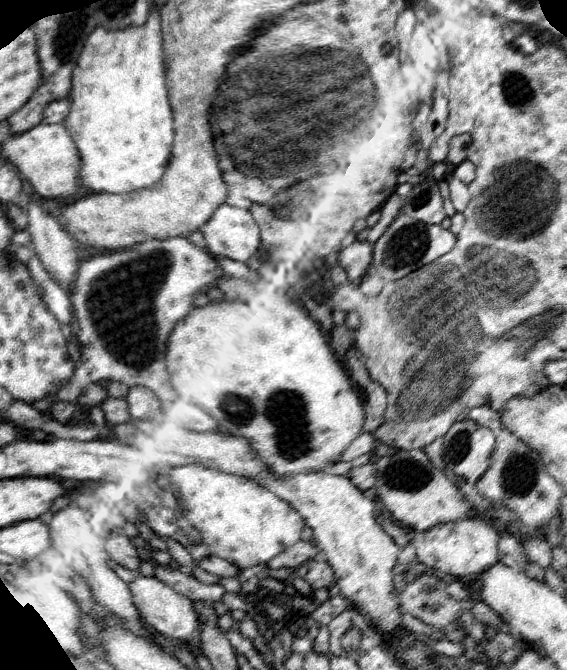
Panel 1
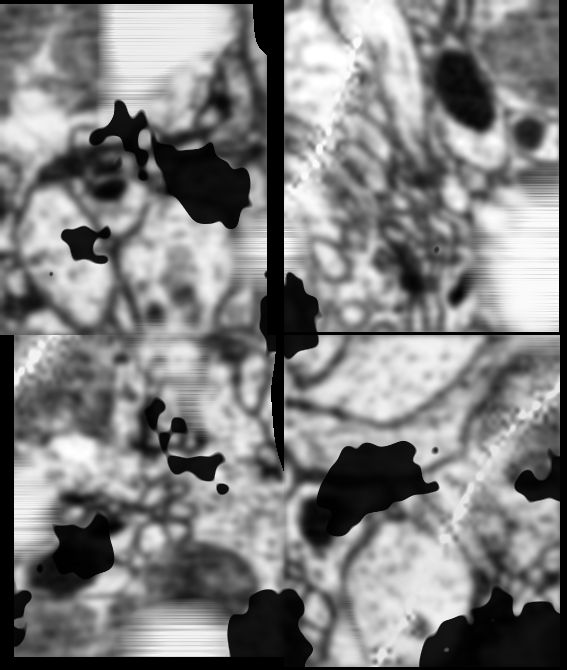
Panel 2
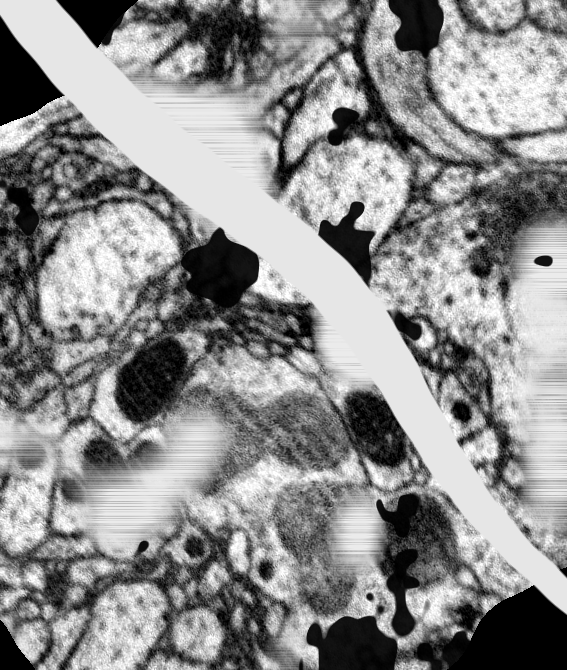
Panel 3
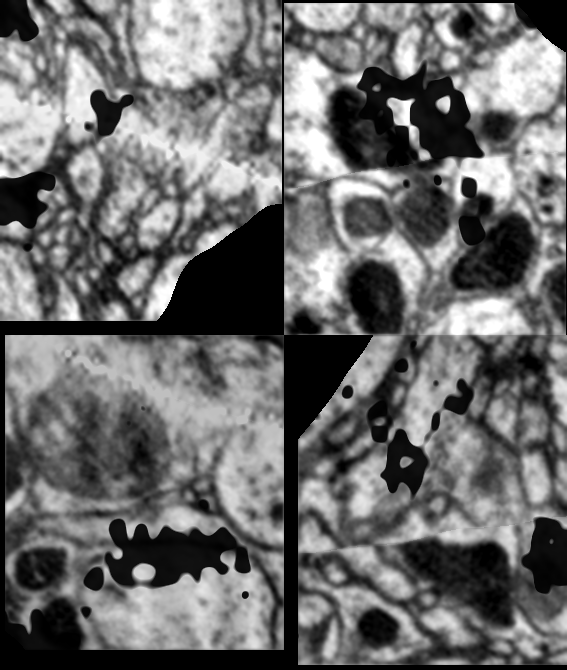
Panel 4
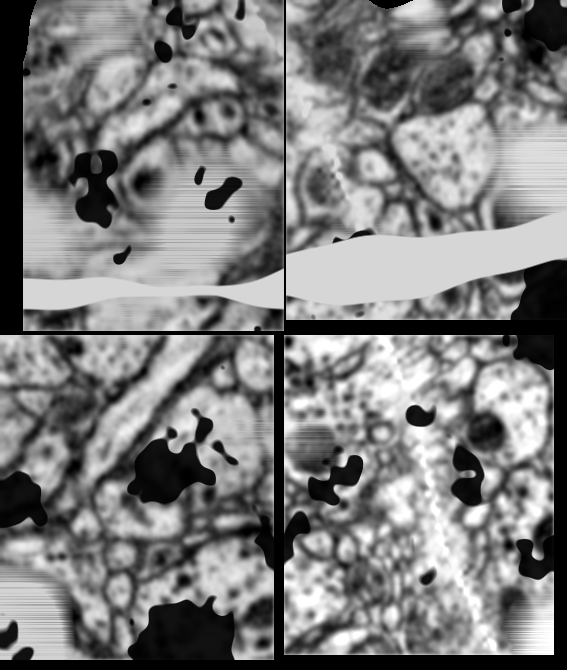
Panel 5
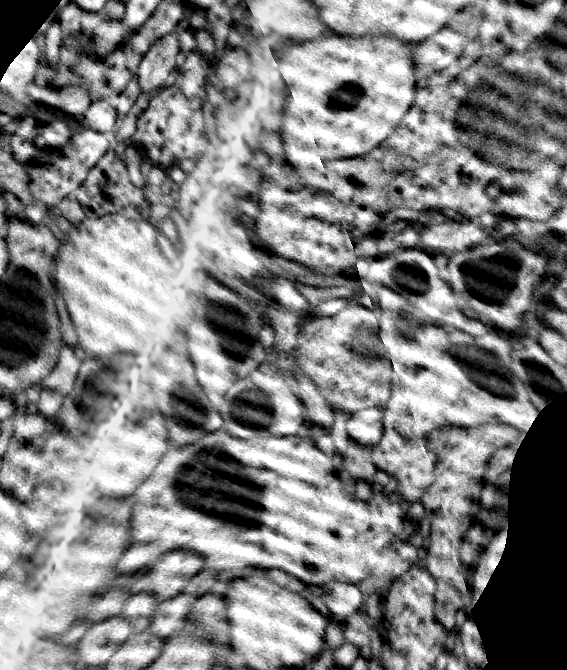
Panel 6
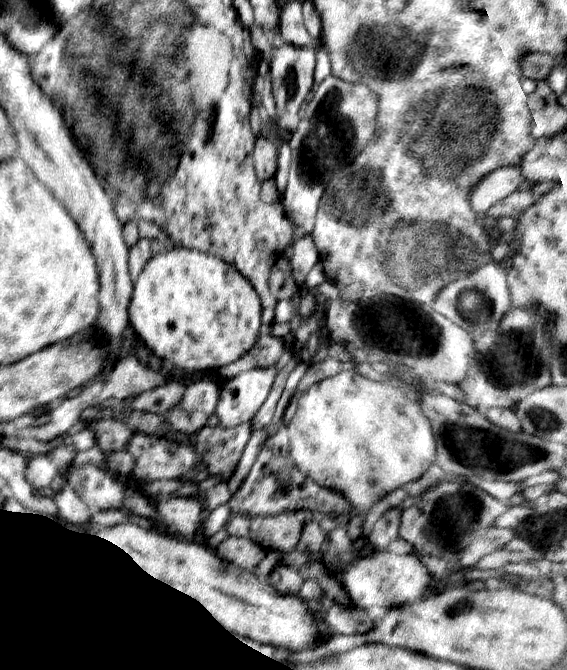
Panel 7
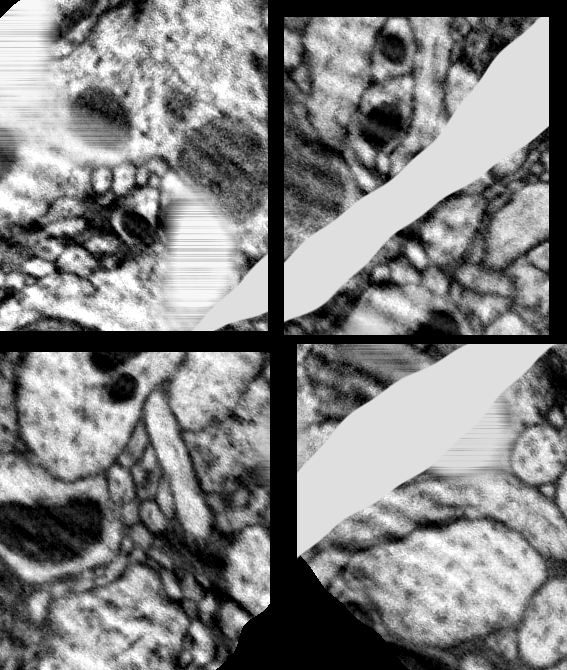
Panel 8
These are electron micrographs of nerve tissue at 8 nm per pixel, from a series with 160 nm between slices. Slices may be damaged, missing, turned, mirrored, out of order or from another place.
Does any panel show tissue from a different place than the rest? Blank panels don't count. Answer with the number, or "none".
5

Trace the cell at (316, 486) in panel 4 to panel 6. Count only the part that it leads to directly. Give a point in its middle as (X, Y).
(427, 375)

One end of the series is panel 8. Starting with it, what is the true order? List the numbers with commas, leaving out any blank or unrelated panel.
8, 1, 2, 3, 7, 4, 6

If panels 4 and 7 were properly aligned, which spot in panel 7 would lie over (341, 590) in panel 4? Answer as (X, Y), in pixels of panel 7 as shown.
(304, 24)

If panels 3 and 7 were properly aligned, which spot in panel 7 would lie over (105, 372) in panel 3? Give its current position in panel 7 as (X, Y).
(432, 378)

